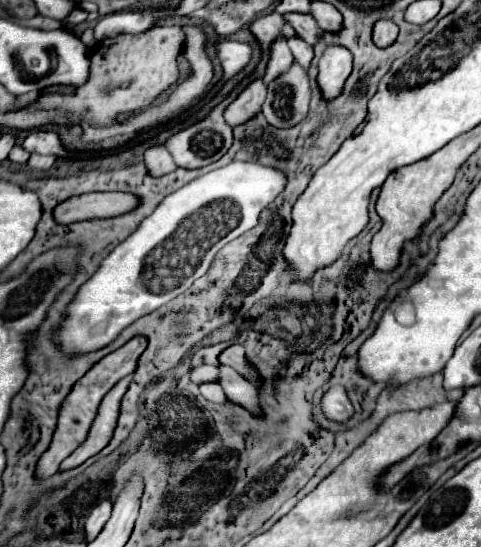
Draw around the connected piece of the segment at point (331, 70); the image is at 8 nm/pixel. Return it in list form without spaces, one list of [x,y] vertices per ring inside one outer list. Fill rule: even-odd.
[[[328,46],[318,62],[318,84],[324,98],[336,98],[352,72],[352,54],[344,46]]]

